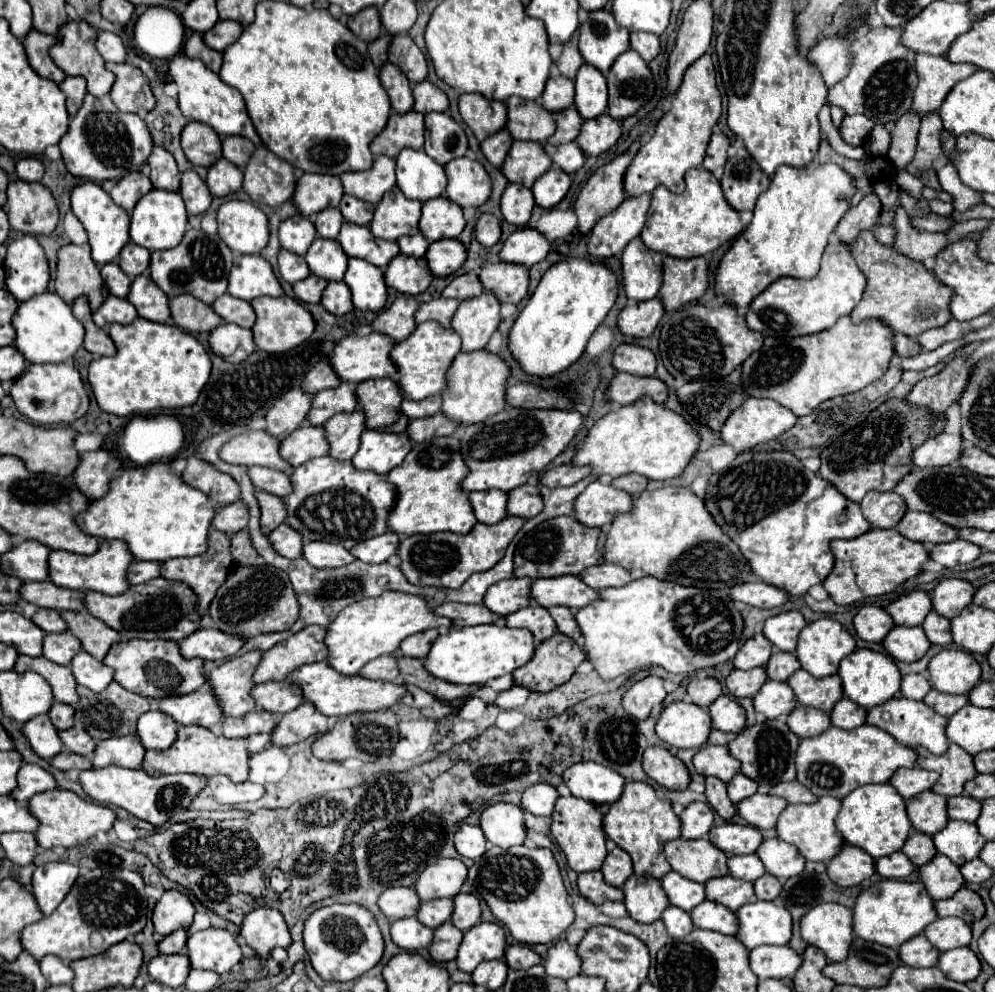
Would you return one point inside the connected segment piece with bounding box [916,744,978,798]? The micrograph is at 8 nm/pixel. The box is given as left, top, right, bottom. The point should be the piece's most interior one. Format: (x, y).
(955, 766)

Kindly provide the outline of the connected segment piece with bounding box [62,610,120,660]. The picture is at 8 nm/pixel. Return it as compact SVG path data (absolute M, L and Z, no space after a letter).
M86 610L82 612L62 612L62 618L66 620L70 632L80 638L82 648L90 652L94 658L102 660L104 654L112 648L112 644L120 642L120 634L112 630L110 626L104 626L98 618L92 618Z

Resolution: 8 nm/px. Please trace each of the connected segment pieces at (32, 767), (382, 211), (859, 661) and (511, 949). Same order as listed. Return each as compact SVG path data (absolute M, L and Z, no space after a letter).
M22 764L20 772L18 772L18 786L16 790L12 790L12 798L18 800L20 804L28 804L28 800L34 794L46 792L46 790L54 790L56 778L46 772L44 768L36 766L36 764Z
M400 188L384 194L382 202L374 208L374 218L368 224L370 232L382 240L396 240L400 236L412 236L418 232L422 204L408 200Z
M854 650L850 656L846 656L840 662L840 670L838 670L840 678L842 678L842 688L844 688L844 696L850 698L852 702L856 702L862 708L874 708L878 704L884 704L886 700L894 698L900 692L900 672L896 668L896 662L880 652L872 652L872 650Z
M514 944L514 946L508 946L506 948L506 964L512 968L512 970L526 970L534 964L540 964L542 958L526 944Z

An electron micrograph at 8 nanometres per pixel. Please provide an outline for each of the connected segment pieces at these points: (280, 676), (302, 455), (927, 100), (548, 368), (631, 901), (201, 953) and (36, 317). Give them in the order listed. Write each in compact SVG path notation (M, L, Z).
M306 626L304 630L292 634L292 638L266 650L256 668L254 682L262 684L268 680L284 680L298 666L328 658L328 654L324 654L324 630L326 628L320 626Z
M300 426L280 444L280 456L292 466L324 454L328 454L328 440L324 438L322 426Z
M918 54L916 56L916 70L918 70L918 88L914 92L914 104L912 110L916 110L920 116L938 110L960 80L968 78L976 72L976 66L968 66L966 62L954 64L948 62L944 56L932 56L932 54Z
M566 258L550 266L510 330L512 356L528 374L552 376L574 364L618 298L618 278L602 262Z
M630 876L624 884L624 904L636 922L650 924L660 918L668 906L668 898L658 880L648 876Z
M208 928L190 934L186 950L190 968L214 970L218 974L228 972L242 960L242 950L236 942L236 936L222 928Z
M44 292L20 302L16 314L12 316L12 328L16 330L14 348L32 364L68 362L84 340L84 326L76 320L70 306L52 292Z

